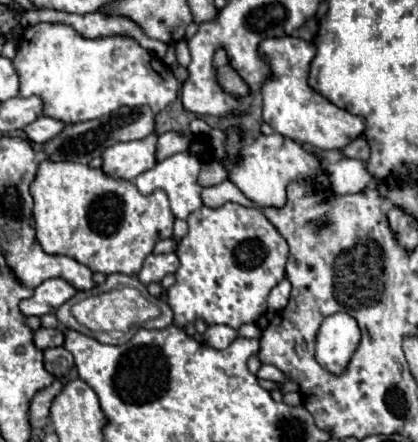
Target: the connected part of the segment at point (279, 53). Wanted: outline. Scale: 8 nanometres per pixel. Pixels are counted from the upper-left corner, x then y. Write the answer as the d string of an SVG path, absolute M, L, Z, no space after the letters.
M295 36L265 38L259 44L259 54L263 54L263 60L271 66L271 74L261 86L263 120L277 134L291 140L307 142L319 150L339 150L341 146L347 146L353 138L363 134L365 120L361 116L337 108L307 84L309 64L315 56L315 46L311 42Z

